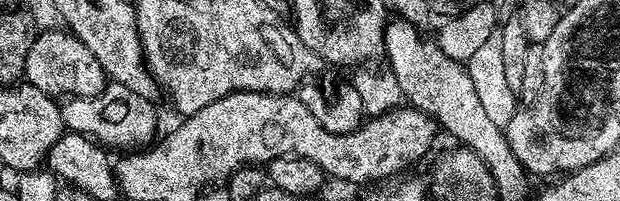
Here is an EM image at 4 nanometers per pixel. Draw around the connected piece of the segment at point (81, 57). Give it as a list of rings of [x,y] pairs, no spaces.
[[[67,29],[43,31],[32,38],[23,70],[26,82],[32,83],[41,93],[52,97],[82,97],[100,95],[109,78],[97,58],[77,36]]]

